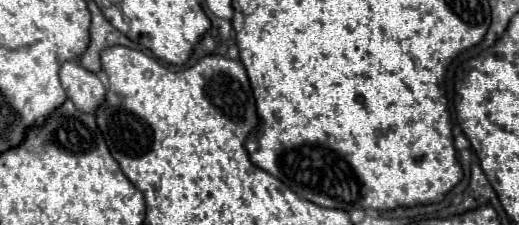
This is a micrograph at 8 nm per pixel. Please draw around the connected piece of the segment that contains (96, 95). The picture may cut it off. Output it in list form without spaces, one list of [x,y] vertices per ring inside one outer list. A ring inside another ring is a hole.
[[[76,62],[62,64],[60,82],[74,106],[88,114],[96,114],[106,98],[106,86],[102,84],[102,80]]]

